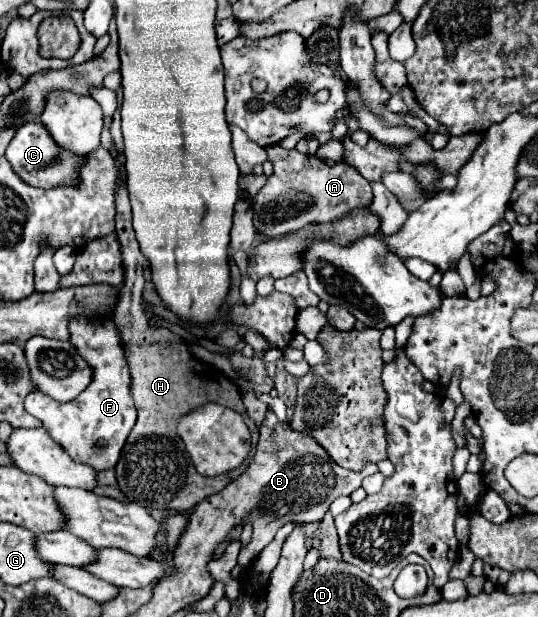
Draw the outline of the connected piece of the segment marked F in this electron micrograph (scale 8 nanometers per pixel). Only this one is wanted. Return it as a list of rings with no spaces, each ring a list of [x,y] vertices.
[[[113,318],[107,320],[75,320],[71,324],[71,340],[77,346],[77,352],[91,362],[95,378],[85,392],[71,402],[57,402],[45,394],[31,392],[25,398],[25,410],[43,422],[43,428],[57,440],[73,460],[91,464],[97,472],[115,468],[121,448],[135,426],[137,410],[129,392],[129,368],[123,362],[123,346],[119,344],[119,334],[115,332]]]

